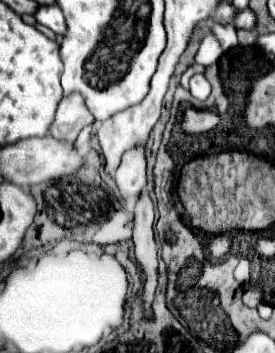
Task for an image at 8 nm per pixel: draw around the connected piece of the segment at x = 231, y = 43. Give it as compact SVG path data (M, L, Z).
M214 25L211 28L211 32L214 34L214 37L218 39L218 43L220 43L220 47L224 49L224 51L228 51L228 49L232 49L232 47L236 47L238 45L238 39L236 39L236 31L230 27L218 27L218 25Z

